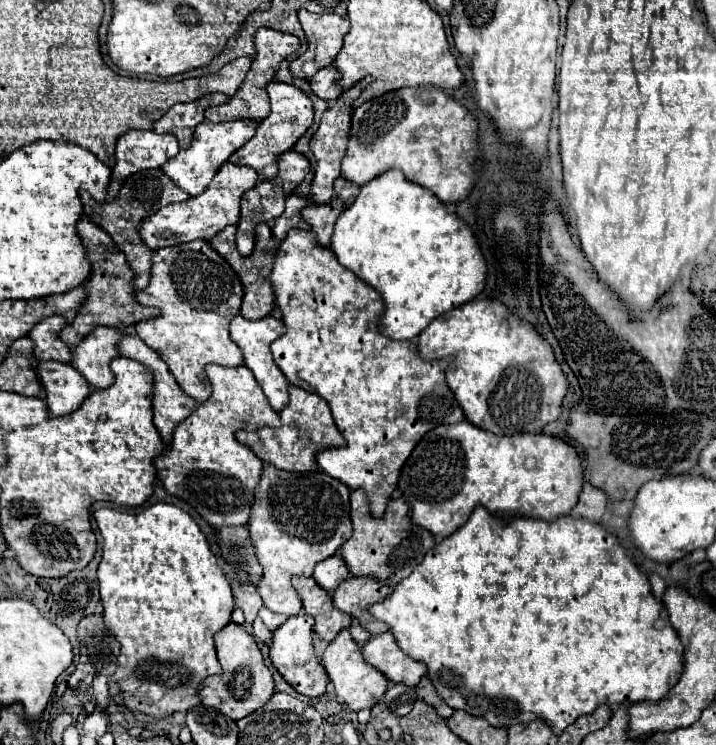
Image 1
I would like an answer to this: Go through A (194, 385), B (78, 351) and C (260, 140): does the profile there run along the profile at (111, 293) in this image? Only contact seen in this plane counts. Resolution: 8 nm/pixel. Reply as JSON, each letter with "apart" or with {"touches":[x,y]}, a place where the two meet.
{"A":{"touches":[145,305]},"B":{"touches":[91,330]},"C":"apart"}

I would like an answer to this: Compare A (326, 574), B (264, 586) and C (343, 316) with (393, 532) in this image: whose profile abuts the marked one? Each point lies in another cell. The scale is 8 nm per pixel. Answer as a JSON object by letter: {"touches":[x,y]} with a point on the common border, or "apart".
{"A":{"touches":[344,563]},"B":{"touches":[350,522]},"C":{"touches":[368,503]}}

